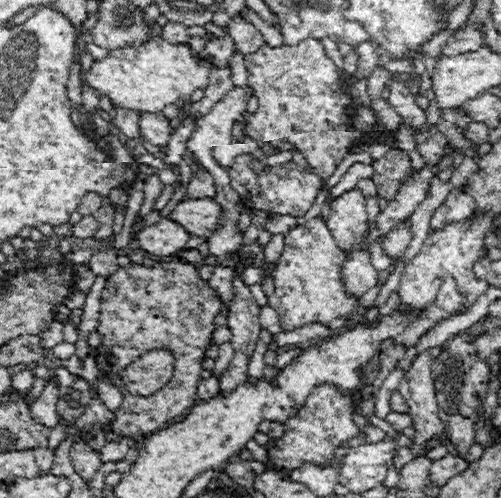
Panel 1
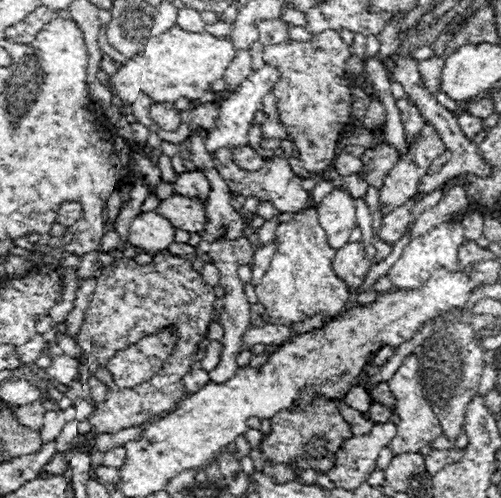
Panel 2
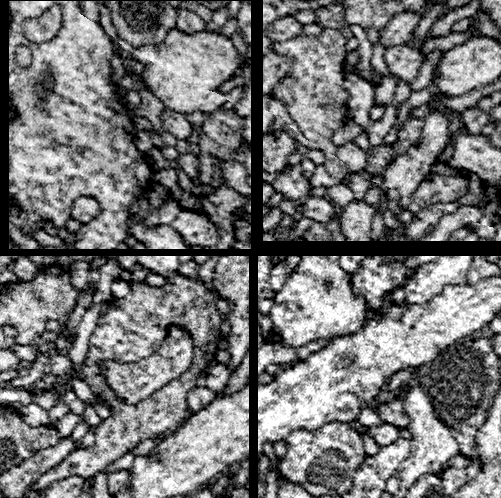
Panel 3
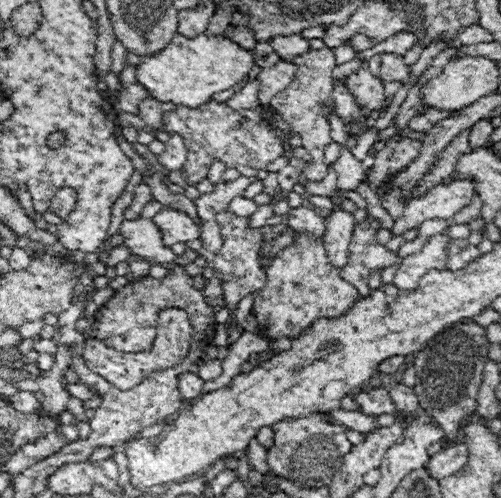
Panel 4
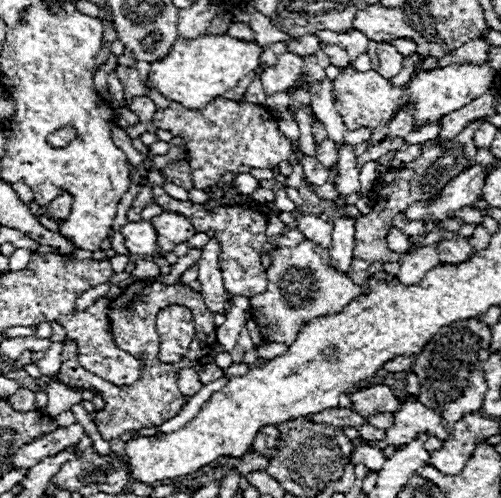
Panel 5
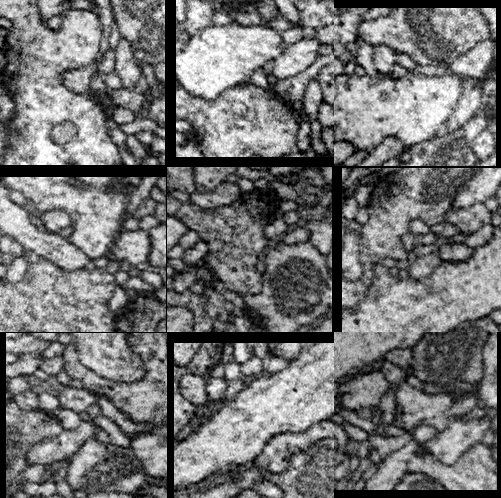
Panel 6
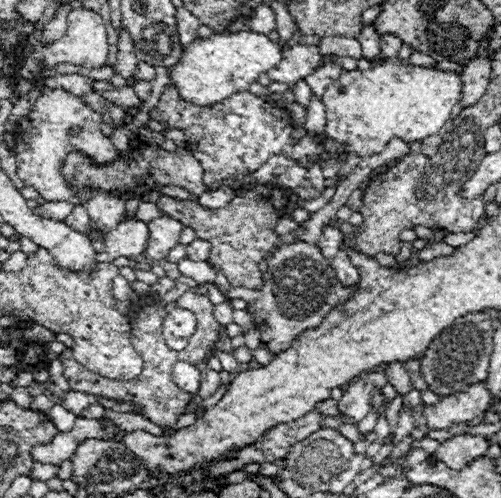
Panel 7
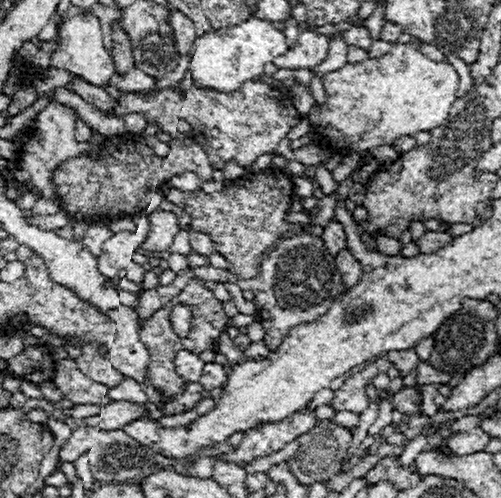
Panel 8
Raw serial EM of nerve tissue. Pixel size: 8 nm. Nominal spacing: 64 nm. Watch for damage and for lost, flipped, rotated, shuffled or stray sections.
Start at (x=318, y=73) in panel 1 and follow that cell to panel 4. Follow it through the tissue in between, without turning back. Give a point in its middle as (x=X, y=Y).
(x=300, y=104)

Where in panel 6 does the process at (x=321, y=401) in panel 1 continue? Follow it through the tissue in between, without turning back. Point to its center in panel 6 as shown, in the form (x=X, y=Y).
(x=314, y=478)

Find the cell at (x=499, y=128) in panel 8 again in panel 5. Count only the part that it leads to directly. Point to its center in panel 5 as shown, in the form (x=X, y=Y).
(x=487, y=132)

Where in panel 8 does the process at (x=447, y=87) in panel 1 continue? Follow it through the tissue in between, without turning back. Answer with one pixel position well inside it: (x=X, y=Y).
(x=371, y=104)

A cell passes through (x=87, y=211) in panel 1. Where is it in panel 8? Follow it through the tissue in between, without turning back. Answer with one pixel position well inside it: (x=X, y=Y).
(x=45, y=223)

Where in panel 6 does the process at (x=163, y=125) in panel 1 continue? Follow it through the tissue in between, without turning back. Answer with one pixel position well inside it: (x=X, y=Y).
(x=125, y=98)

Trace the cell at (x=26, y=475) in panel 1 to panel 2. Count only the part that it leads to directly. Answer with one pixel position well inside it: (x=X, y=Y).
(x=7, y=478)

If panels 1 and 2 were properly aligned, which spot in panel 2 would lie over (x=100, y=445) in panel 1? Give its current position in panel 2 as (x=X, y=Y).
(x=89, y=438)

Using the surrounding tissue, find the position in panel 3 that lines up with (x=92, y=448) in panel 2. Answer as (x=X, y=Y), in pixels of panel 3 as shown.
(x=97, y=467)

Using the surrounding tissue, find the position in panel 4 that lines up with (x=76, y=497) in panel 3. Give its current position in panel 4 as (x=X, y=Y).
(x=69, y=486)

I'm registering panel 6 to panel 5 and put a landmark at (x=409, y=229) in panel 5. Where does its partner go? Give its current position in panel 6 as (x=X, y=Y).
(x=416, y=231)

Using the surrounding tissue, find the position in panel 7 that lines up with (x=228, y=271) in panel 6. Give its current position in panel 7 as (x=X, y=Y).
(x=231, y=271)

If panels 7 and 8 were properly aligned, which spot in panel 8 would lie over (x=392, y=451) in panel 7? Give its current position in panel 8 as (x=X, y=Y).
(x=395, y=441)

